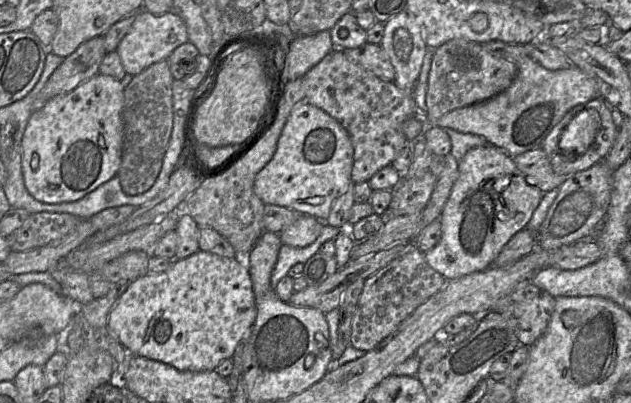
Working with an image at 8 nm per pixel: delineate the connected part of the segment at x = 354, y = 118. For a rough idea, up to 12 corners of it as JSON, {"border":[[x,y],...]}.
{"border":[[332,51],[303,76],[304,100],[348,132],[351,182],[411,142],[413,92]]}

